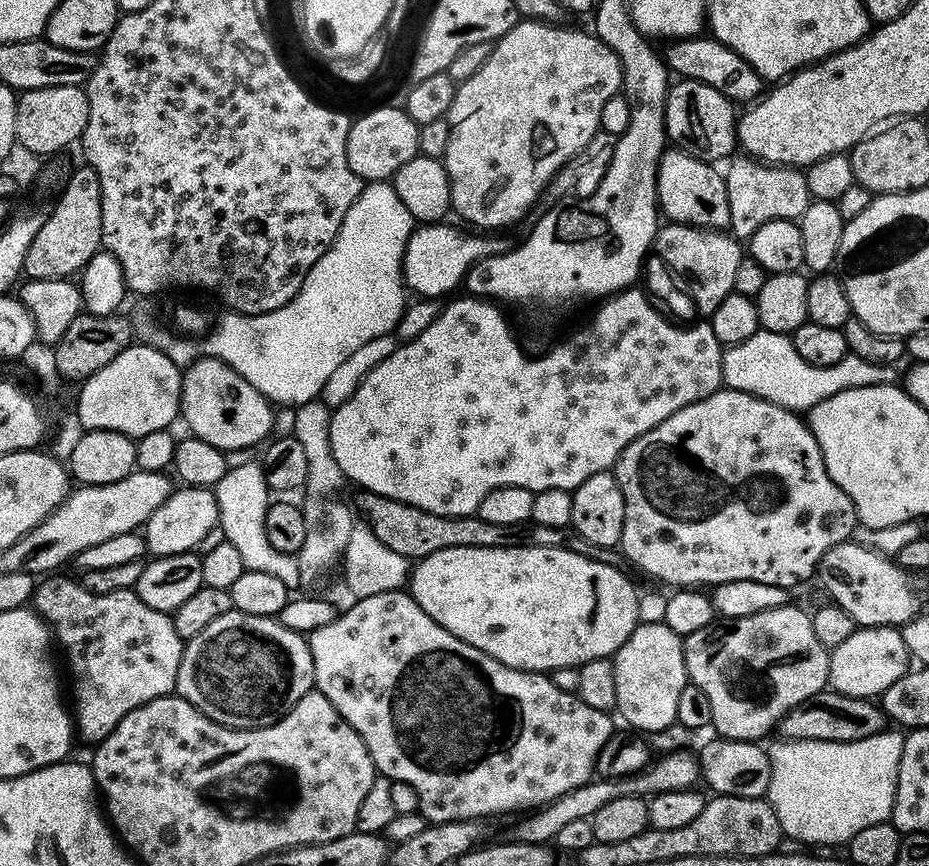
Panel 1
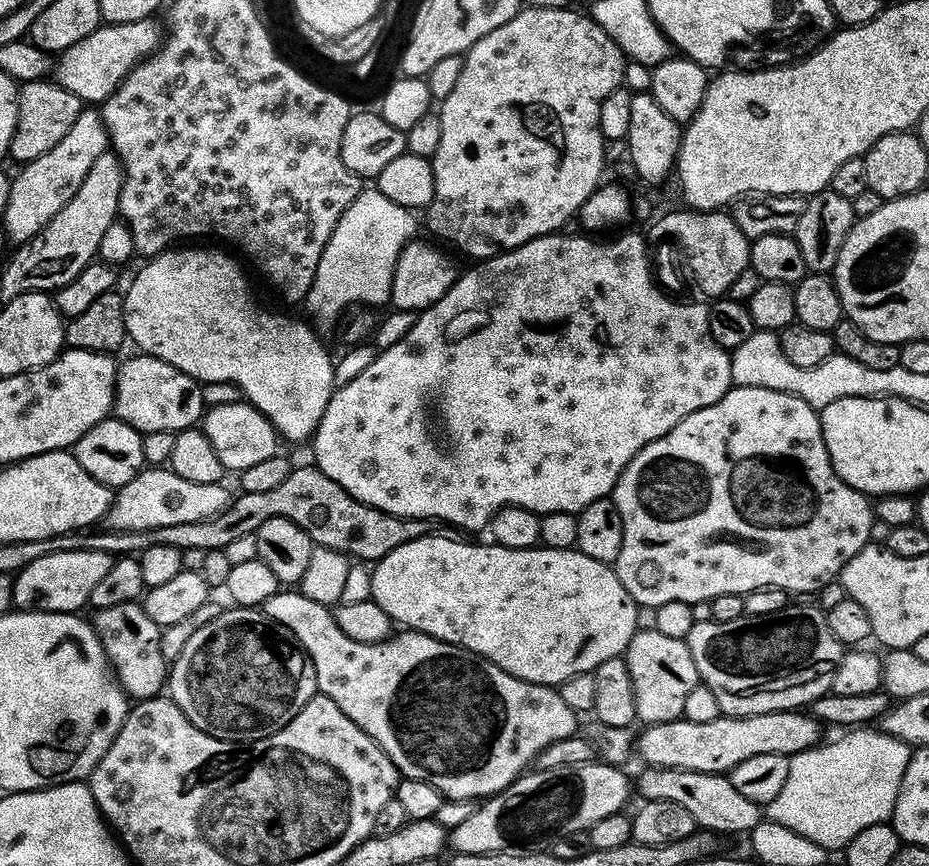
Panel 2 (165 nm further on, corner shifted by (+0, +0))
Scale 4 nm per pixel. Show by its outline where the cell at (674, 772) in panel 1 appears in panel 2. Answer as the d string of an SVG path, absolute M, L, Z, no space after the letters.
M681 768L643 769L645 772L634 780L635 791L641 792L644 800L665 800L684 807L694 818L697 829L713 834L719 832L751 833L762 820L761 805L750 802L750 798L734 790L731 779L719 772L699 772Z

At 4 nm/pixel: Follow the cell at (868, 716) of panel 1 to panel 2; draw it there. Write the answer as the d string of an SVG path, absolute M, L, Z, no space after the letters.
M789 710L786 712L771 712L770 714L754 714L753 716L726 716L720 715L718 718L714 718L714 722L690 722L683 718L679 720L668 720L665 724L649 724L643 729L645 732L639 733L638 739L635 741L634 748L645 761L645 765L654 768L681 768L682 770L698 770L699 772L719 772L721 774L731 773L734 766L738 766L738 762L746 762L746 758L754 758L757 754L782 754L786 757L794 757L799 752L804 752L808 748L815 748L821 743L822 737L820 737L820 731L822 731L822 725L815 716L809 714L804 710Z

